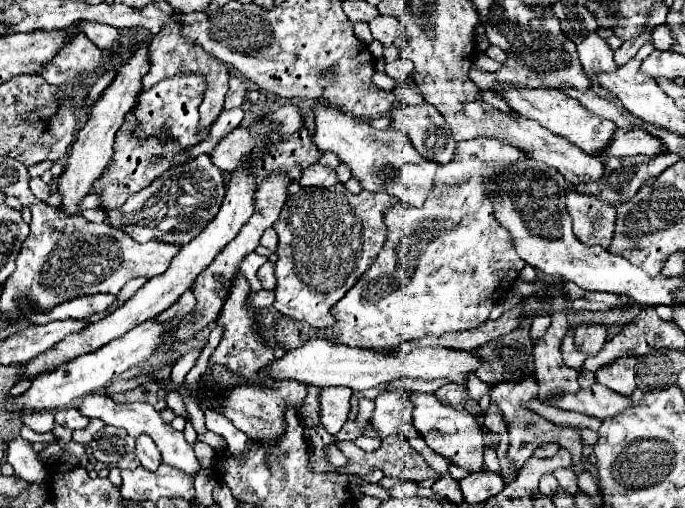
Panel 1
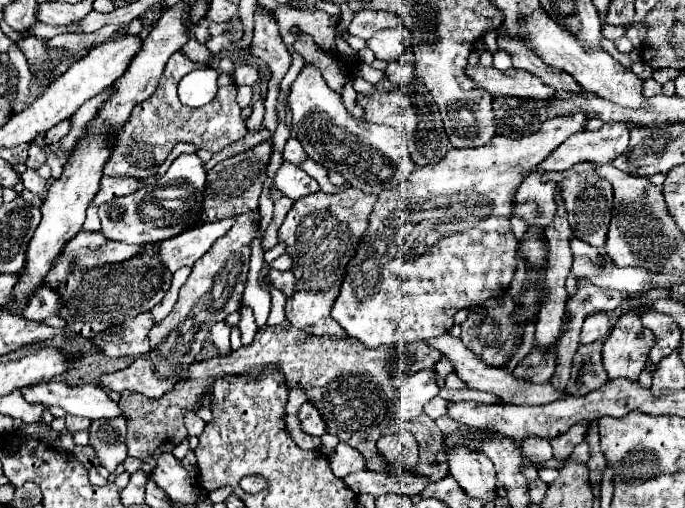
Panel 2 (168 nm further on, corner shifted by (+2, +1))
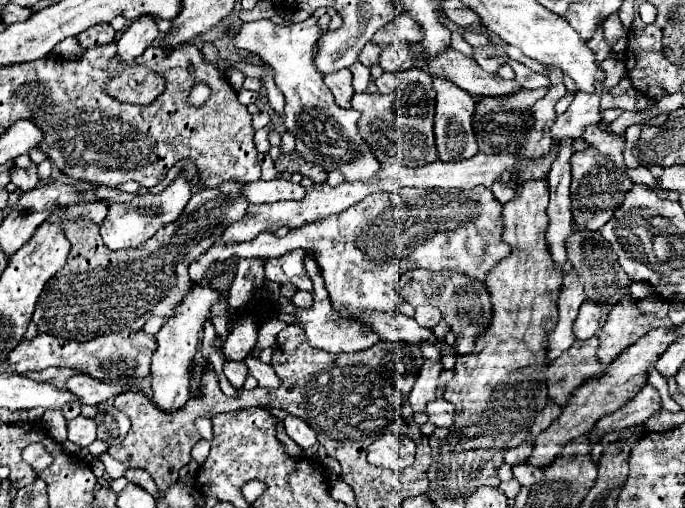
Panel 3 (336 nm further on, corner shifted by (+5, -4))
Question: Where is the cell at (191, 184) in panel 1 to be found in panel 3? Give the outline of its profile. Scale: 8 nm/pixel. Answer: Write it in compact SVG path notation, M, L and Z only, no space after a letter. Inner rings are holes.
M179 176L175 182L171 182L163 192L159 194L143 194L135 196L131 202L123 204L111 204L109 214L101 224L101 238L109 250L121 250L121 248L137 248L145 240L149 240L161 224L169 224L177 220L177 216L183 212L185 204L191 198L191 188L189 182Z

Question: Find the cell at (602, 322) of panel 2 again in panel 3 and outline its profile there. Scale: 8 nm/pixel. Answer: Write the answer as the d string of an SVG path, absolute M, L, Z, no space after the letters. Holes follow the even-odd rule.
M585 300L573 322L573 334L577 340L587 340L595 336L601 328L601 306L593 300Z

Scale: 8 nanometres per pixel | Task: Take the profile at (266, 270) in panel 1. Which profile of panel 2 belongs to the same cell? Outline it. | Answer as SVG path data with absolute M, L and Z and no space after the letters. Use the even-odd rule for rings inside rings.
M270 269L268 271L268 279L272 283L272 287L276 287L278 291L282 291L286 297L290 297L294 293L294 275L290 271L276 271L276 269Z

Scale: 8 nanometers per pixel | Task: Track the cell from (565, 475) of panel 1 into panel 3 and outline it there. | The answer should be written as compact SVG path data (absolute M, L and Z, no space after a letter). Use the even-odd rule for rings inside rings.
M513 464L513 476L519 480L519 484L531 488L535 484L535 480L539 480L539 476L543 476L543 470L529 466L529 464Z

